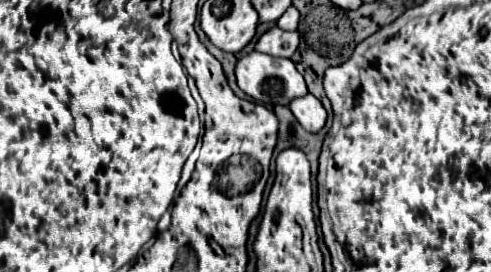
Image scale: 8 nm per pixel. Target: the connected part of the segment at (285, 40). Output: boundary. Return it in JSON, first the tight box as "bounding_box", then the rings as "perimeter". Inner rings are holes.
{"bounding_box":[256,27,300,57],"perimeter":[[[272,27],[258,39],[256,51],[276,55],[276,57],[292,57],[298,45],[300,45],[298,31],[284,31],[280,27]]]}

